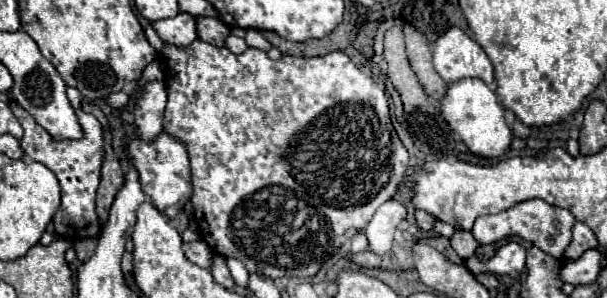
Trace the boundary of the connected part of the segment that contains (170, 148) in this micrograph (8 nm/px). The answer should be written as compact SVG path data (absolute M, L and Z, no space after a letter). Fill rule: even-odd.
M161 133L153 145L143 145L139 143L141 139L133 139L127 145L127 155L133 159L141 185L147 197L151 197L153 207L159 209L165 217L175 219L177 213L183 209L185 201L191 197L193 187L191 187L191 171L189 171L189 157L185 151L185 145L175 141L173 137Z

